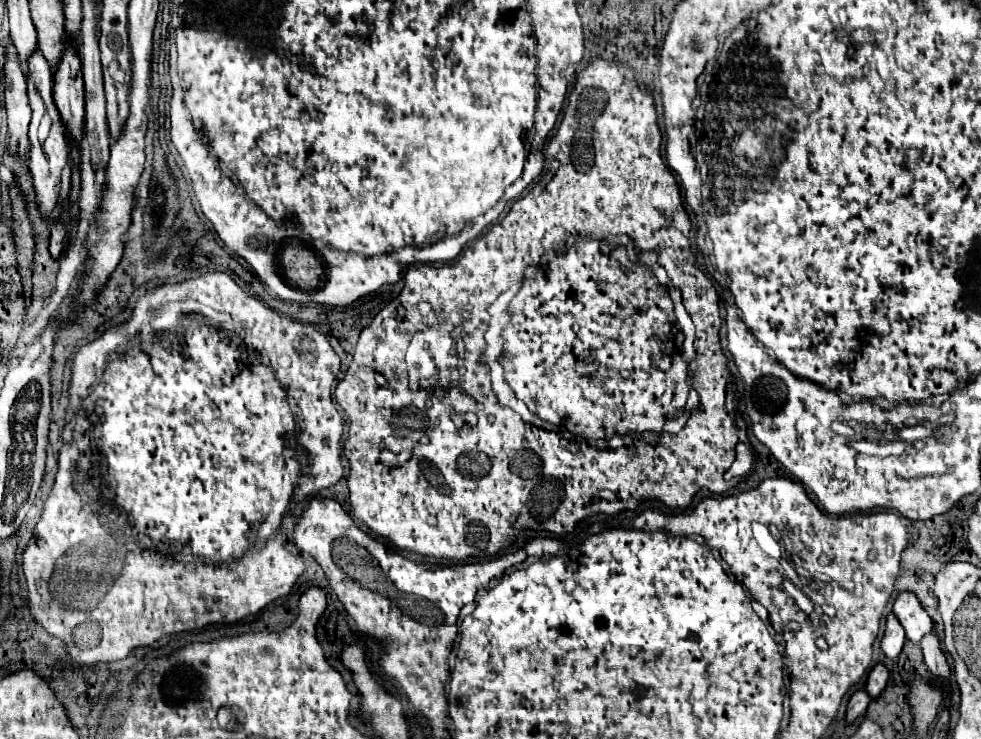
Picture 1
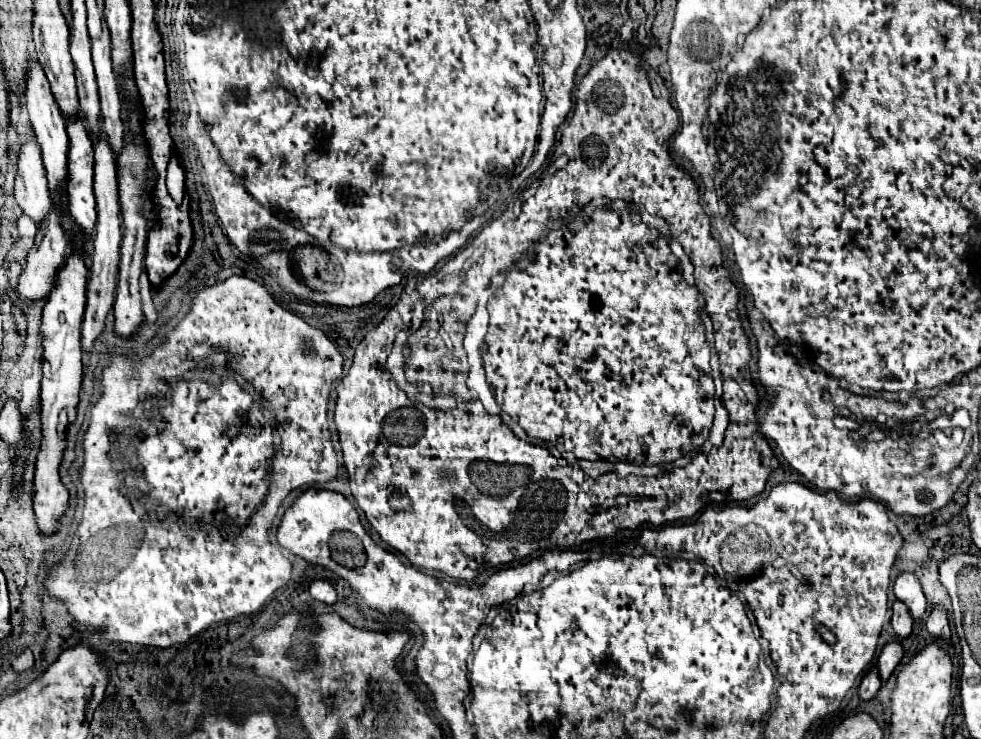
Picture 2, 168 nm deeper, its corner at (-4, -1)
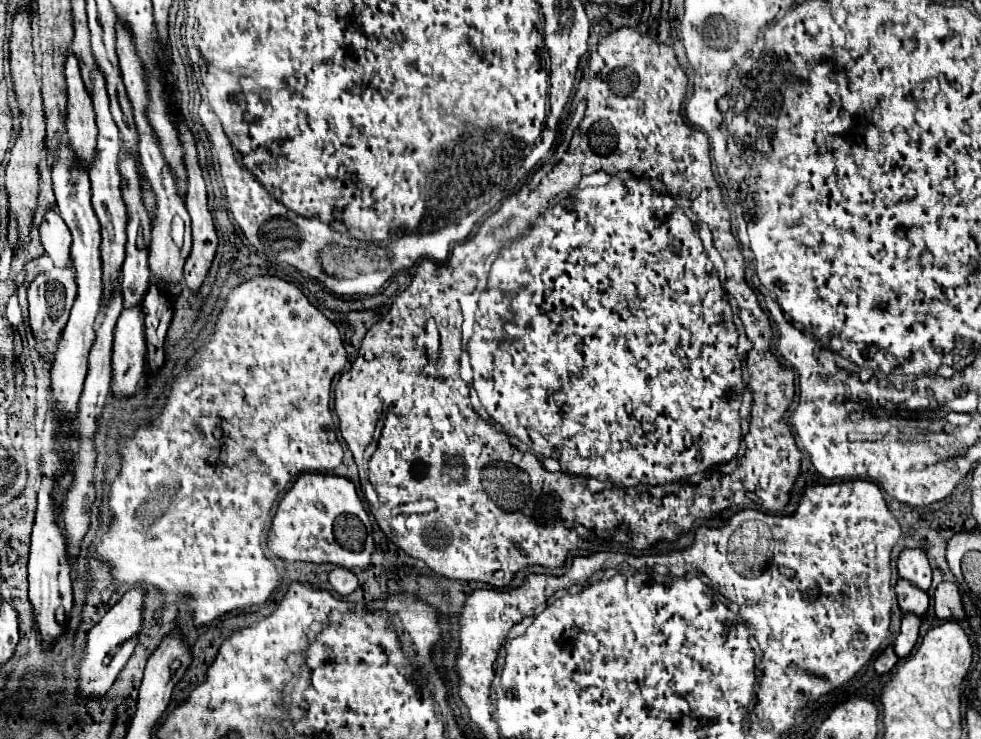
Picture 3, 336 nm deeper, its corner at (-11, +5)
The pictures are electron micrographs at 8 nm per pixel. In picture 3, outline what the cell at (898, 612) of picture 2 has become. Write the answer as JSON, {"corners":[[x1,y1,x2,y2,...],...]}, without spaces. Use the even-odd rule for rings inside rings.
{"corners":[[905,579,897,581,895,591,897,591,897,601,899,601,899,607,903,613,923,615,927,611,927,607,929,607,927,591,919,589,917,585,913,585,911,581,905,581]]}

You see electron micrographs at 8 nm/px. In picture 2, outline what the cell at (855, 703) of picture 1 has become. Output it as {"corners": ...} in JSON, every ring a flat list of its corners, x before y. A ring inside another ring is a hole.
{"corners":[[872,667,866,675,864,675,864,679,862,679,862,683,860,683,860,687,858,687,858,697,860,697,860,701,870,701,870,699,874,699,876,697,876,693,878,693,878,689,880,689,880,677,878,677,878,671,876,671,876,667]]}

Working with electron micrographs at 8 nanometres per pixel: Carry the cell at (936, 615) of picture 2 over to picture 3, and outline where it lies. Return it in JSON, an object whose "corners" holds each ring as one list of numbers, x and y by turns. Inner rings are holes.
{"corners":[[939,583,935,589,935,613,939,619,963,619,963,601,955,583]]}

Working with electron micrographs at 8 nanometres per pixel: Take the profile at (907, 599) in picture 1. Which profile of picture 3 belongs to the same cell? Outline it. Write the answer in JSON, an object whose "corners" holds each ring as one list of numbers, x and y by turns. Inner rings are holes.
{"corners":[[903,549,897,559,899,577,915,583,921,589,929,589,931,585,931,565,927,561,927,553,923,549]]}

